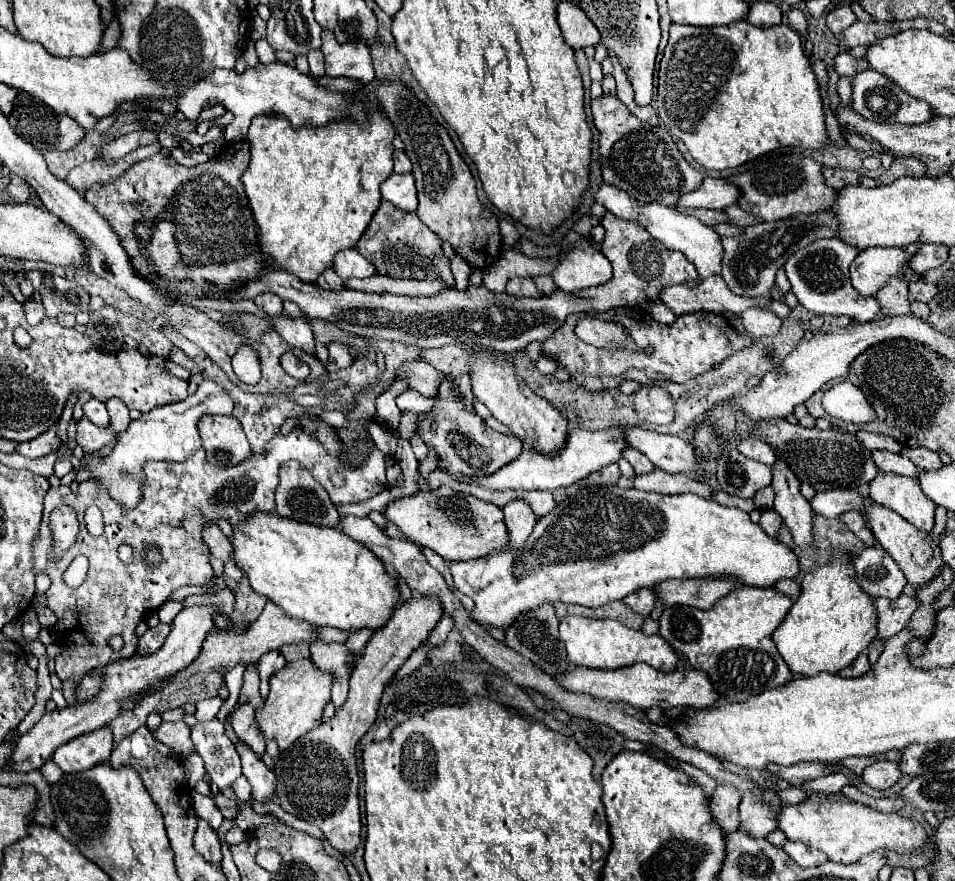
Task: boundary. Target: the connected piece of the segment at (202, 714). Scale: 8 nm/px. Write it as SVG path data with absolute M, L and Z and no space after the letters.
M214 697L214 699L208 699L208 701L196 703L196 719L198 719L198 721L214 719L222 705L224 705L224 699L222 699L222 697Z

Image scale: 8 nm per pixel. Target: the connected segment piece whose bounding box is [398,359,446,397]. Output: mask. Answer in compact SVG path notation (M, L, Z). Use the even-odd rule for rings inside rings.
M416 359L416 361L404 363L398 371L398 377L408 377L408 383L412 389L420 391L426 397L434 397L438 391L438 385L444 381L446 375L436 371L424 359Z

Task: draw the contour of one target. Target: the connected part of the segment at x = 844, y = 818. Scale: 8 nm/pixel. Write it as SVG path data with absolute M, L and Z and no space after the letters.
M810 797L802 805L782 805L776 815L778 829L788 837L788 841L800 841L808 847L824 851L830 861L836 863L856 863L862 855L872 851L898 851L898 853L914 853L928 839L924 829L898 813L880 813L876 809L846 803L846 801L830 801L824 797Z

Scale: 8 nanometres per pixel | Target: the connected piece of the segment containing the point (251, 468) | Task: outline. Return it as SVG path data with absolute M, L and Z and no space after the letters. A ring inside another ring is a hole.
M378 385L376 389L366 389L364 395L358 397L358 405L354 411L348 413L348 425L340 429L342 441L348 447L354 447L354 441L358 435L368 441L368 463L358 469L350 471L342 467L340 461L332 459L328 451L302 431L292 431L290 435L280 435L264 447L262 455L254 455L246 459L244 463L220 469L206 461L206 455L202 449L198 449L190 459L182 463L166 463L166 461L146 461L144 463L144 481L142 481L142 497L140 503L134 509L120 507L116 499L110 497L110 493L100 485L96 479L88 479L80 483L78 497L72 493L70 487L60 485L52 487L46 493L44 499L44 513L38 539L32 543L32 559L34 559L34 573L46 573L52 579L50 589L46 591L46 607L52 609L58 617L58 623L52 627L52 633L56 635L56 641L64 645L64 651L54 657L56 663L56 675L60 681L74 681L78 685L82 677L94 669L100 663L120 661L120 653L108 655L104 659L104 647L108 647L108 639L112 635L122 635L126 641L126 647L122 651L136 651L138 649L138 635L136 625L144 619L146 609L156 611L160 609L170 595L186 585L206 585L214 571L208 563L208 547L202 543L202 527L206 521L216 521L218 517L228 519L232 525L236 525L240 519L248 517L252 511L274 511L274 489L278 485L278 465L284 461L298 461L306 467L314 477L318 477L318 483L328 491L330 499L336 505L342 503L360 503L366 501L380 491L388 487L386 481L386 463L384 455L378 451L369 433L364 429L364 423L376 421L376 397L386 387ZM338 473L344 477L344 485L336 487L330 477ZM66 503L78 513L80 521L80 535L78 535L78 547L72 547L64 553L64 557L58 563L50 561L52 548L52 534L49 527L50 511L58 505ZM96 505L100 507L104 515L104 533L102 537L92 537L84 523L84 511ZM128 543L138 553L138 565L124 565L118 559L118 545ZM150 549L156 549L162 555L162 561L158 565L148 565L146 553ZM76 555L86 555L90 561L88 575L84 583L76 589L68 587L62 579L64 571L72 563Z

